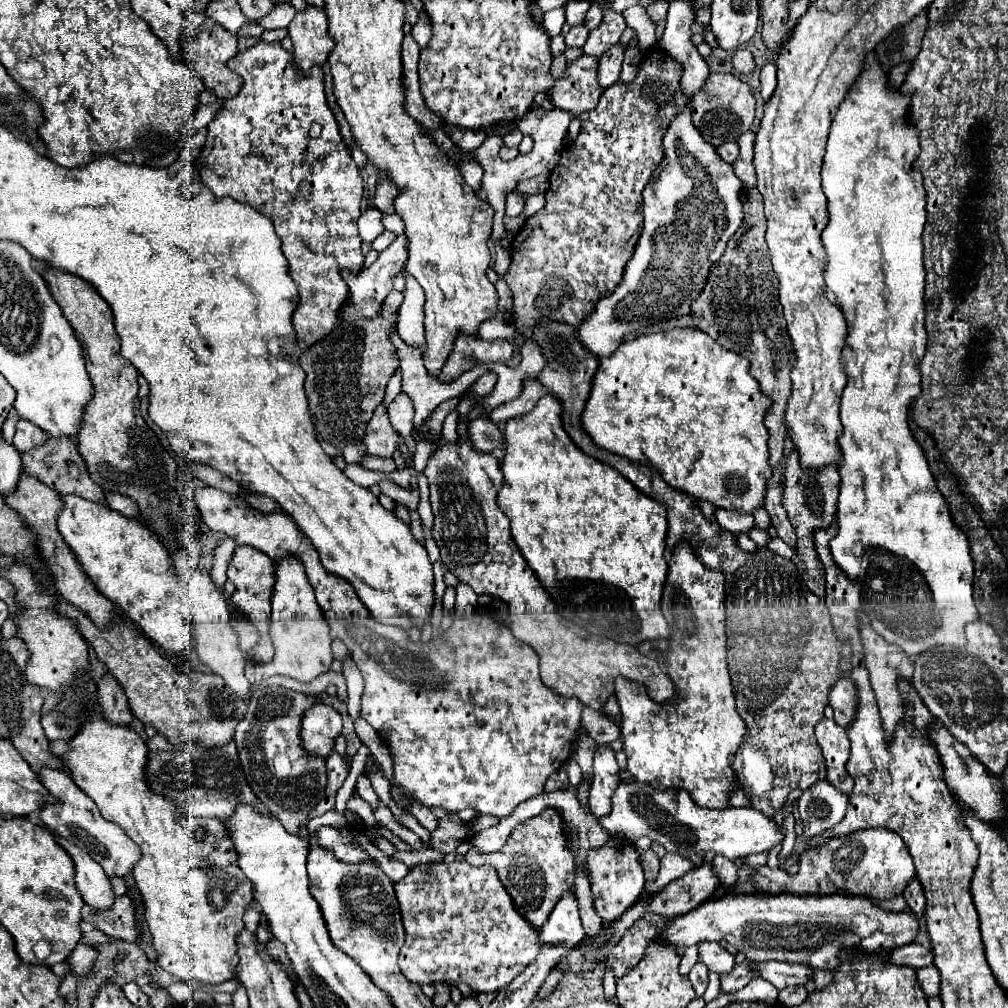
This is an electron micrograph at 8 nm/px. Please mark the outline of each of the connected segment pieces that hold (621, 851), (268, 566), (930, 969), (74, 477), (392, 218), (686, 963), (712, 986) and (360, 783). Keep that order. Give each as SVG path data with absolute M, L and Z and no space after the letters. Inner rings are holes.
M611 838L605 846L589 852L589 868L591 868L591 876L589 876L591 888L595 896L595 910L603 918L603 922L613 922L627 908L635 904L635 900L643 890L645 878L643 878L643 868L639 864L637 852L629 842Z
M237 546L235 548L235 554L229 562L229 568L227 568L227 578L235 584L235 592L231 594L231 604L235 606L237 614L251 622L257 630L259 630L259 642L257 646L253 648L253 662L257 664L265 664L273 658L273 644L271 644L271 638L269 638L269 616L271 616L271 592L273 592L273 584L275 584L275 566L273 566L273 560L251 548L251 546Z
M931 964L927 968L919 968L917 970L917 982L923 988L923 992L927 996L937 996L939 994L939 984L941 984L941 976L939 970Z
M63 436L59 440L49 438L43 446L33 448L31 452L23 452L23 472L39 478L43 484L57 490L63 496L65 494L75 494L75 496L87 498L91 502L105 504L105 492L89 478L87 466L85 466L83 458L81 458L81 454L77 452L75 440L67 440L67 436Z
M383 214L383 226L395 234L403 232L403 220L397 214Z
M697 946L687 948L687 950L683 952L683 958L681 958L679 970L681 970L683 974L689 974L689 970L695 966L695 962L697 962L697 960L699 960L699 956L697 956Z
M709 972L709 986L705 990L705 1000L711 1002L713 998L717 998L721 994L721 988L719 988L719 976L715 976L715 972Z
M361 774L361 776L357 778L357 794L359 794L365 802L369 802L373 808L377 806L379 796L375 794L375 790L373 790L373 786L371 786L371 782L369 782L369 778L367 778L365 774Z

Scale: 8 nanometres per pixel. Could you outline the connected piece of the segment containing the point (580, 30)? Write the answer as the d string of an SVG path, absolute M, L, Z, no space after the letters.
M583 24L581 26L573 26L569 30L569 34L565 36L565 44L567 46L583 46L587 42L587 36L589 36L589 28L585 28Z

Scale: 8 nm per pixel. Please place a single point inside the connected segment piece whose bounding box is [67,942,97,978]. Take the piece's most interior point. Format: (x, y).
(83, 956)

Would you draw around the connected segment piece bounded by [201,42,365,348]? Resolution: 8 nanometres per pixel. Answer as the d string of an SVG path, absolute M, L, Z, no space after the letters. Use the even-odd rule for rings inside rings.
M257 42L253 48L237 54L229 68L243 78L243 86L235 98L225 102L223 110L207 126L209 134L201 150L201 180L217 198L231 196L273 220L275 232L283 242L283 254L289 260L291 278L299 288L299 306L293 314L293 326L297 340L309 348L323 340L323 336L331 334L339 322L339 304L347 300L347 284L341 278L341 270L359 272L363 268L365 256L357 232L363 180L339 134L339 124L327 106L321 66L315 66L309 72L299 72L293 54L283 50L279 42ZM315 124L321 126L317 136L313 136L311 130Z

